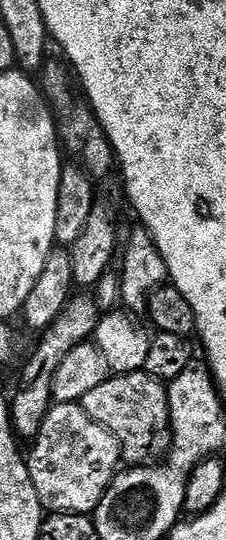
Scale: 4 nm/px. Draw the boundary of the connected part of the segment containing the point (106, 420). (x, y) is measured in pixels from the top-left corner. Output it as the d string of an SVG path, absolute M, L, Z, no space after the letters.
M144 370L130 372L126 375L113 374L102 381L102 385L90 389L86 397L79 401L84 412L98 425L107 429L120 443L122 459L128 465L148 465L153 461L163 460L172 446L172 426L170 425L170 409L168 408L168 389L165 384L150 377Z

